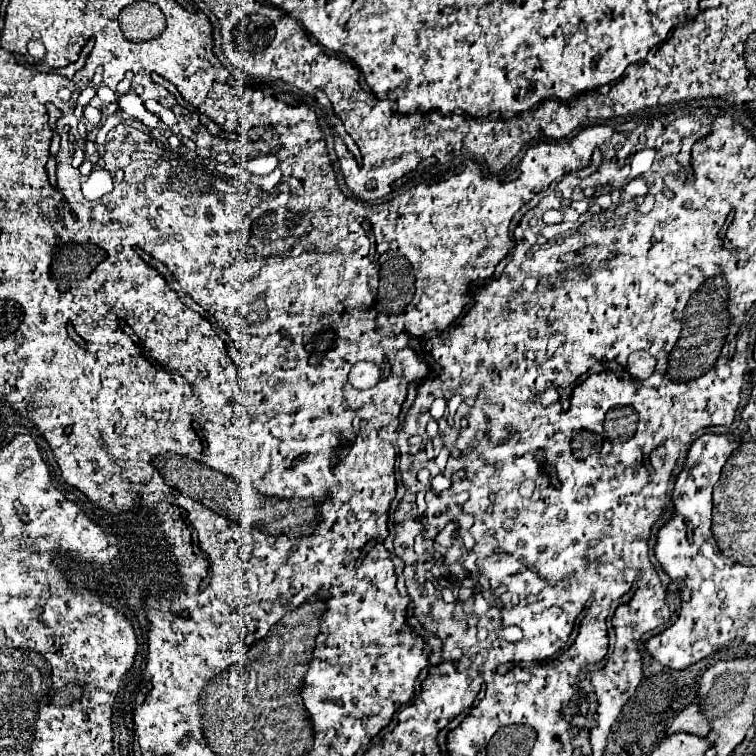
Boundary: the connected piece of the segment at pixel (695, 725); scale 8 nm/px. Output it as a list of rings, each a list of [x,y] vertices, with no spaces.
[[[697,702],[689,704],[669,726],[667,734],[675,734],[675,732],[689,732],[689,734],[697,734],[697,736],[707,736],[711,732],[711,724],[709,720],[703,716],[701,706]]]

